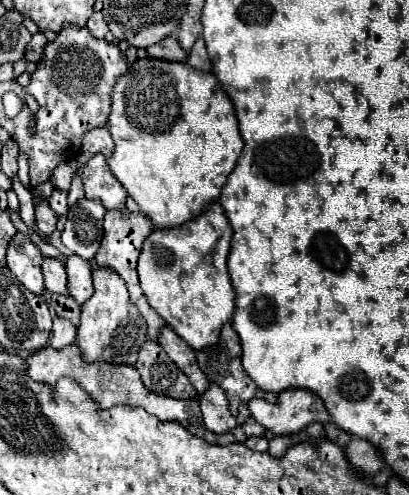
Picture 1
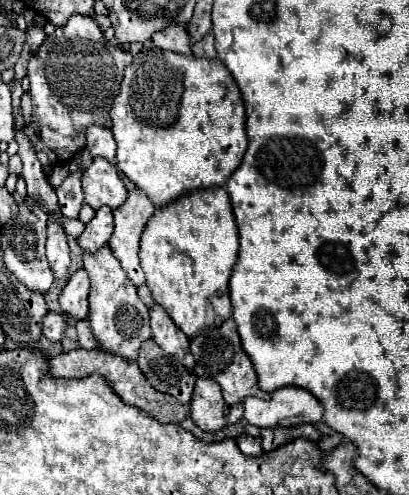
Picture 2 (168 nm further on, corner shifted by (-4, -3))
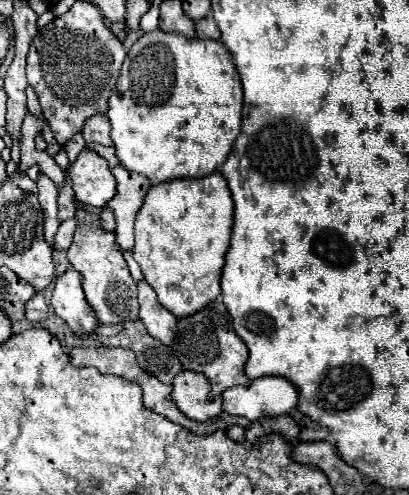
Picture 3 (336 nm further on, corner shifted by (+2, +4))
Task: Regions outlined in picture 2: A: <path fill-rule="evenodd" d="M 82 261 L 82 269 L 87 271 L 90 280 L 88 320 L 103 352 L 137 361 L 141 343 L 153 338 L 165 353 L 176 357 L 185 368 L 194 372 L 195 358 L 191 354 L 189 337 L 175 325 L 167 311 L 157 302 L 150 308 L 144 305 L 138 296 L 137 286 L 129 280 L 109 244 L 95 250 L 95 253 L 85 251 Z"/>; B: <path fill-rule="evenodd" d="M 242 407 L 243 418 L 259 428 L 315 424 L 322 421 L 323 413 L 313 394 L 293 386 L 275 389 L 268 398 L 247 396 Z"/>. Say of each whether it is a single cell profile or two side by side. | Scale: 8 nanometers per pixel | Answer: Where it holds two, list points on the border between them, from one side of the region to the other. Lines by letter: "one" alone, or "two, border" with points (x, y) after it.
A: two, border (149, 308), (149, 323), (151, 337)
B: one

